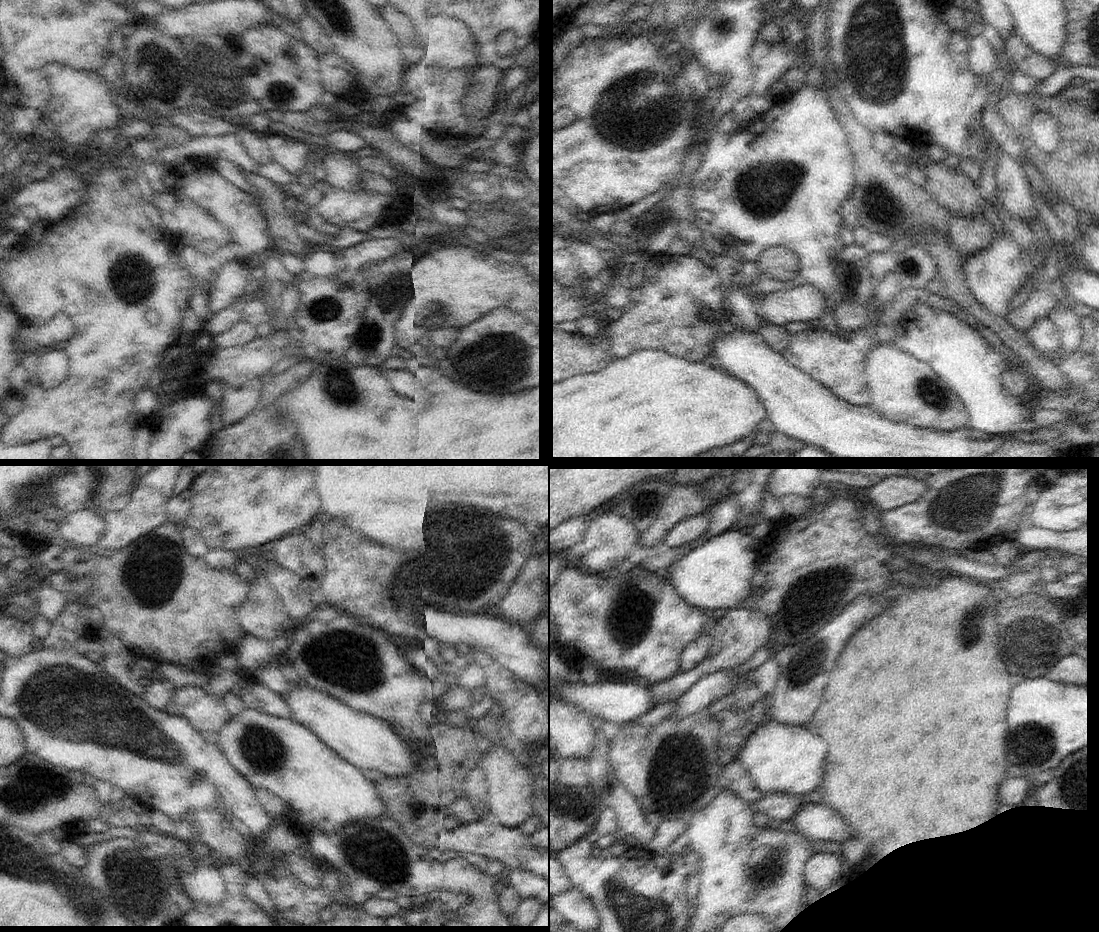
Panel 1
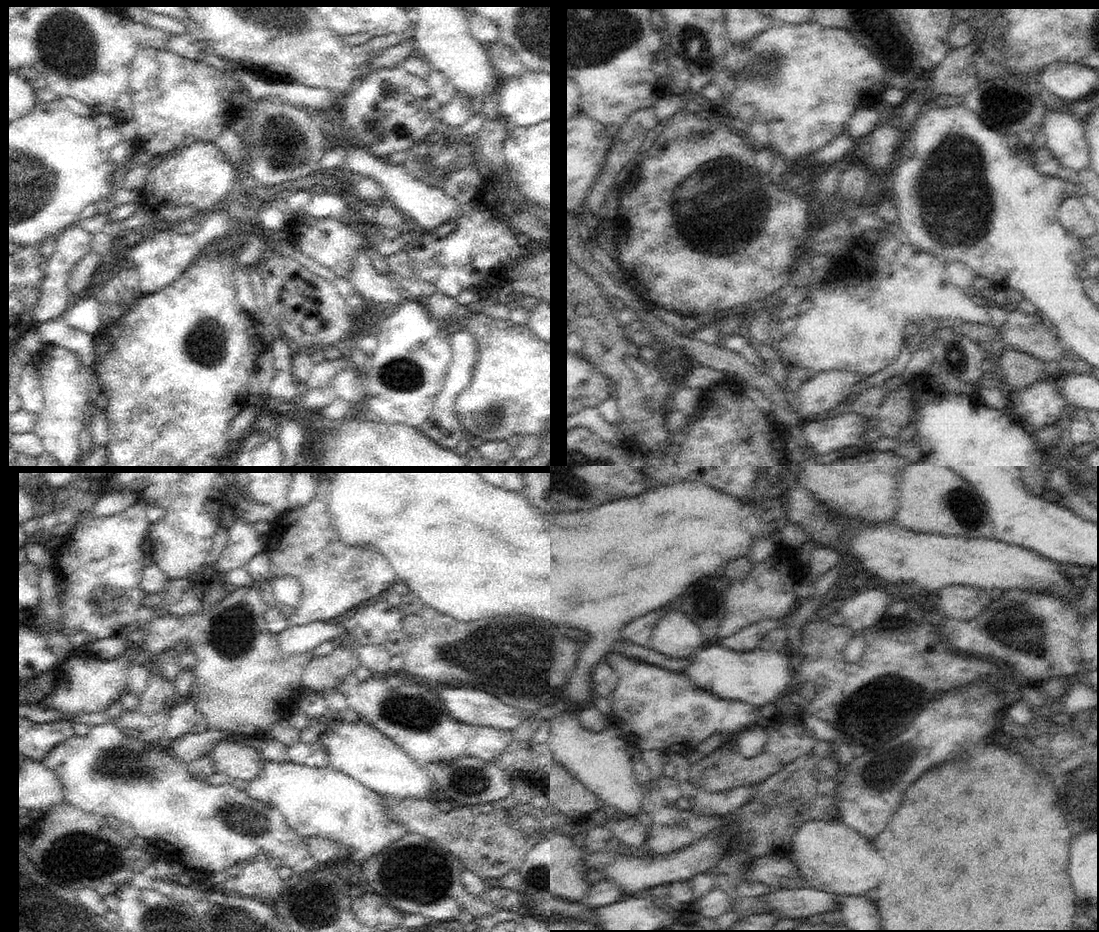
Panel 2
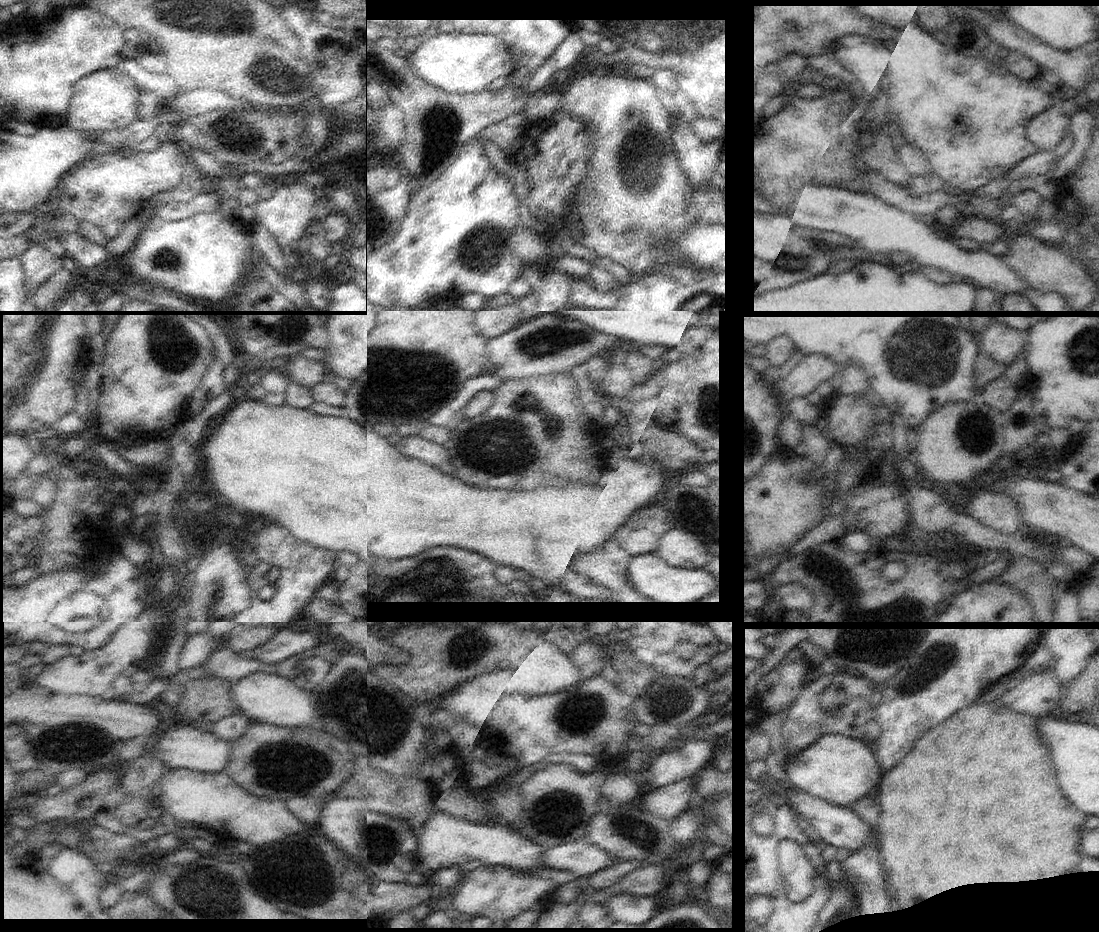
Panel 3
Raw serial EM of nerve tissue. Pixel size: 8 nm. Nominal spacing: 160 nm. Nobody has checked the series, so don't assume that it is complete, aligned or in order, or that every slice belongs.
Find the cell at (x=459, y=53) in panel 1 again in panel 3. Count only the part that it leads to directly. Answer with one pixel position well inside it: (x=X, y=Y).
(x=455, y=63)

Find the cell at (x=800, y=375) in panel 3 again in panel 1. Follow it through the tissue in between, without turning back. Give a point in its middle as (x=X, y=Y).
(x=800, y=306)

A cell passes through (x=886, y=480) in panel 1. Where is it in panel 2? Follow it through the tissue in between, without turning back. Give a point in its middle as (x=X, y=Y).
(x=961, y=603)

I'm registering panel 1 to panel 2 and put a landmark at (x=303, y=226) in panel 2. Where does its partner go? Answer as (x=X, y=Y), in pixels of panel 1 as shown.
(x=204, y=164)

